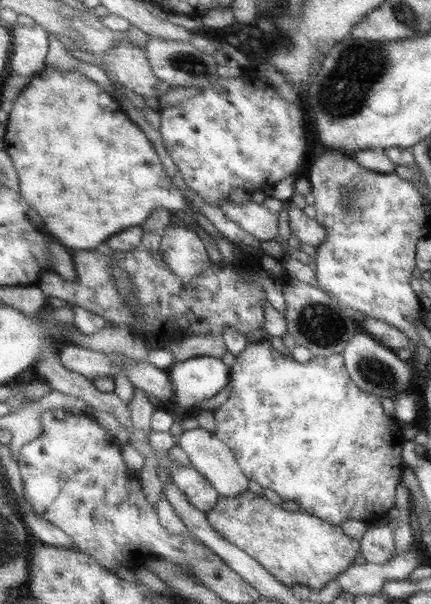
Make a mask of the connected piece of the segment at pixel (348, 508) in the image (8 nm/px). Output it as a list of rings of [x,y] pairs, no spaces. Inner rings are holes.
[[[269,338],[256,342],[248,341],[245,349],[236,356],[235,363],[231,367],[230,383],[232,383],[232,390],[228,399],[213,412],[218,426],[215,435],[230,447],[231,452],[236,456],[238,465],[248,479],[254,479],[264,489],[272,489],[284,500],[295,501],[300,509],[334,526],[341,526],[342,522],[347,519],[356,519],[366,523],[374,523],[379,519],[385,520],[388,510],[395,507],[396,487],[400,483],[400,473],[406,467],[402,457],[402,448],[407,439],[399,426],[398,419],[384,413],[383,405],[380,403],[381,397],[362,391],[352,382],[340,353],[332,353],[328,356],[312,355],[308,362],[300,363],[293,357],[286,358],[280,354]]]

